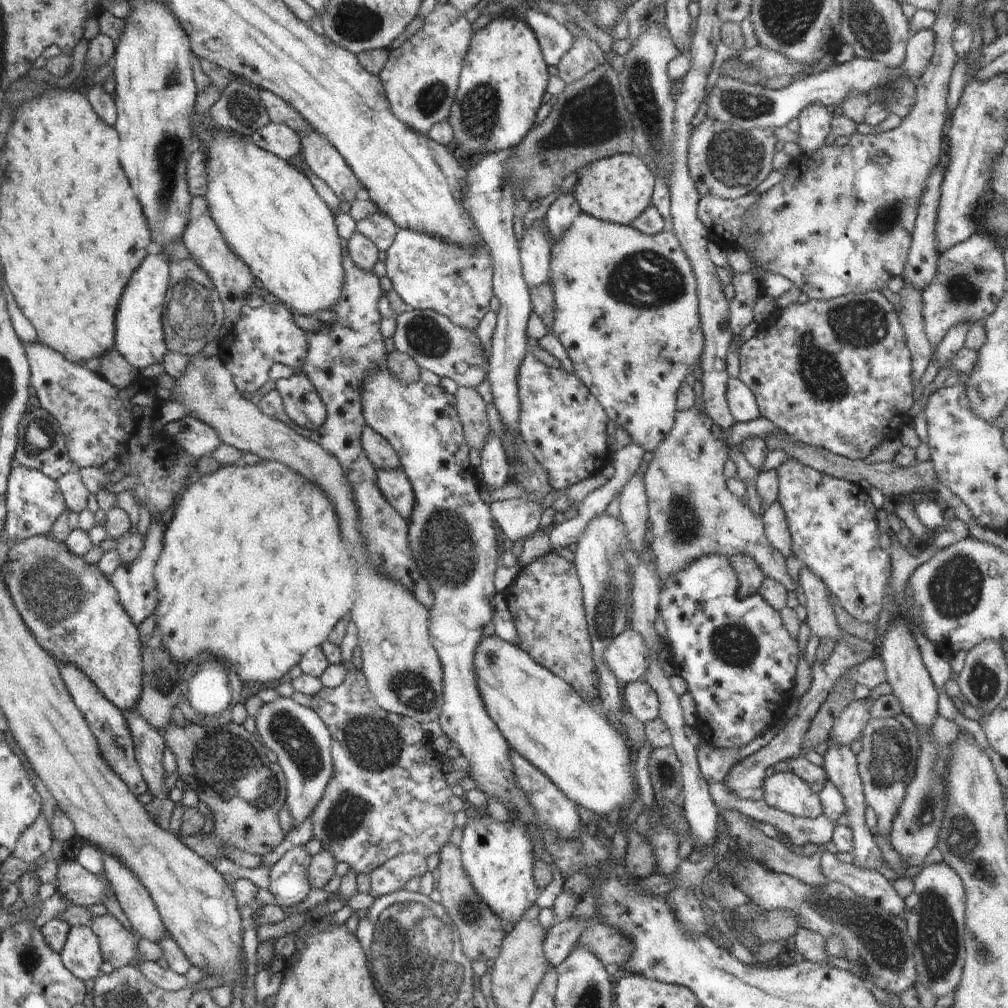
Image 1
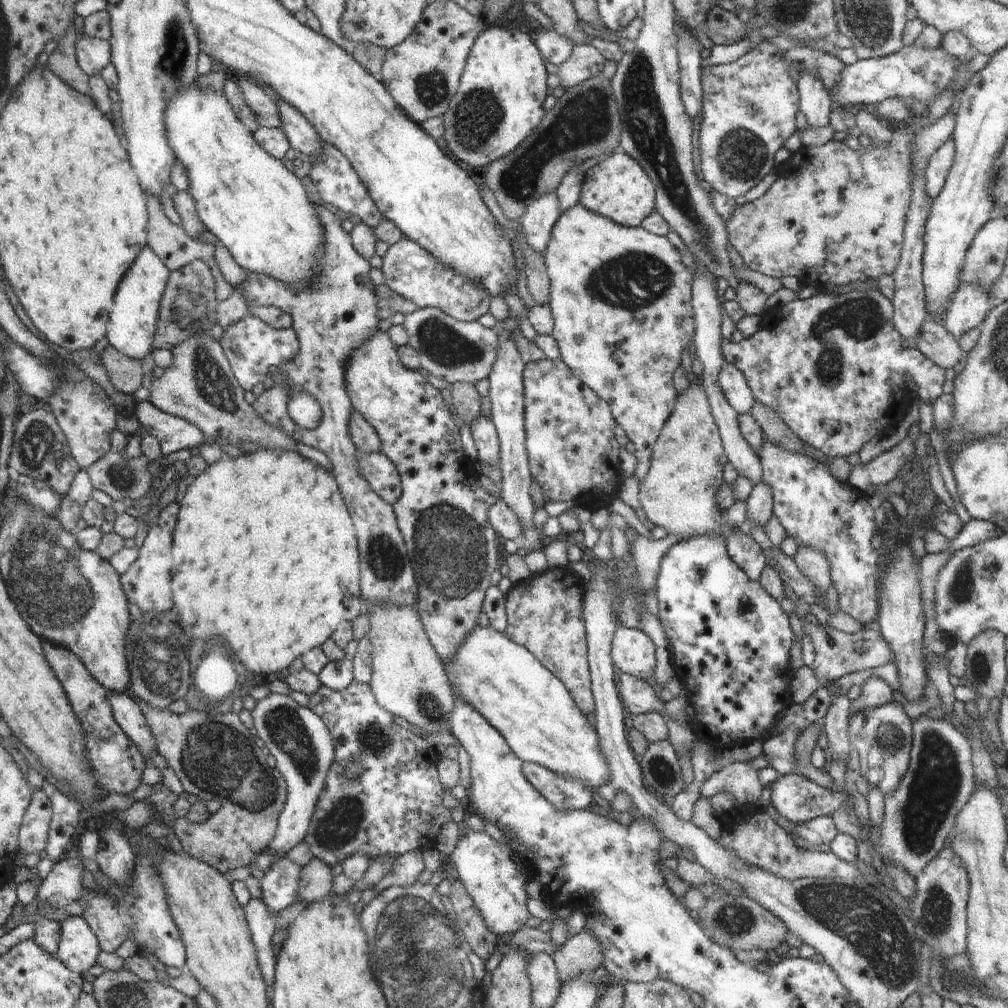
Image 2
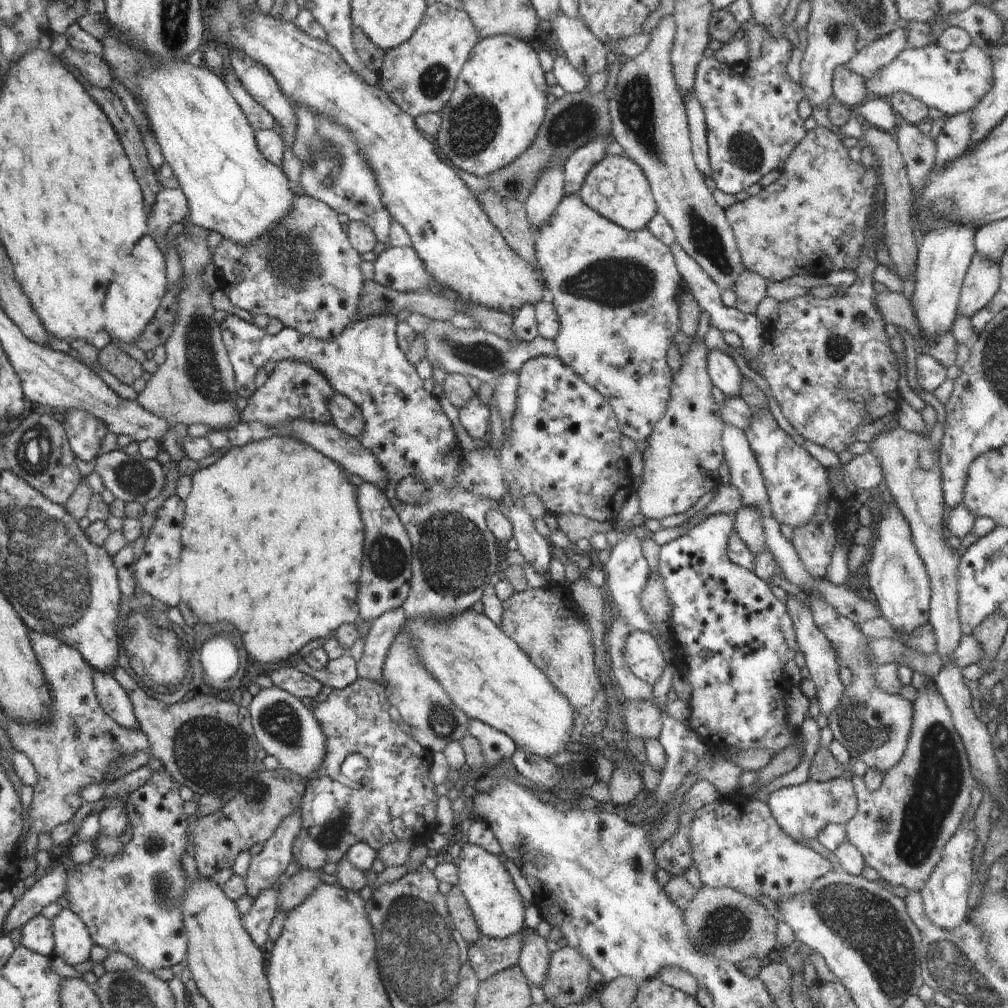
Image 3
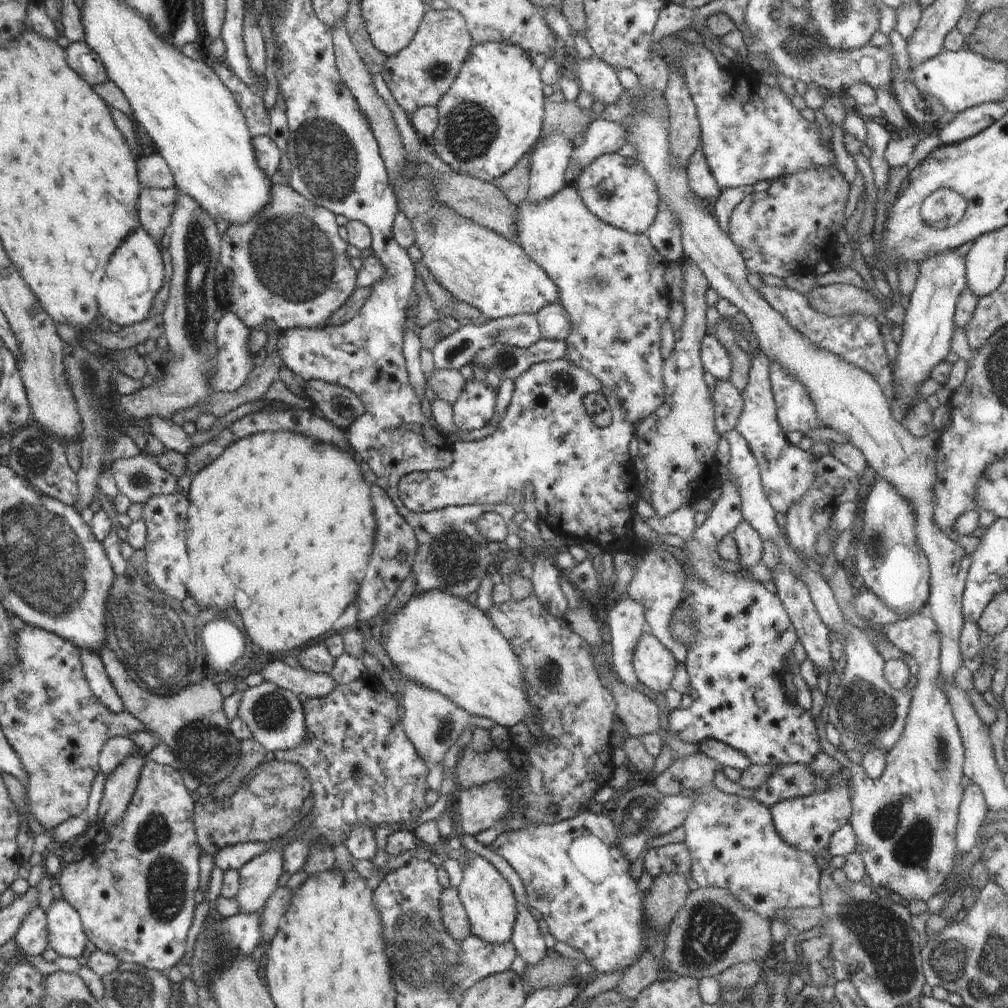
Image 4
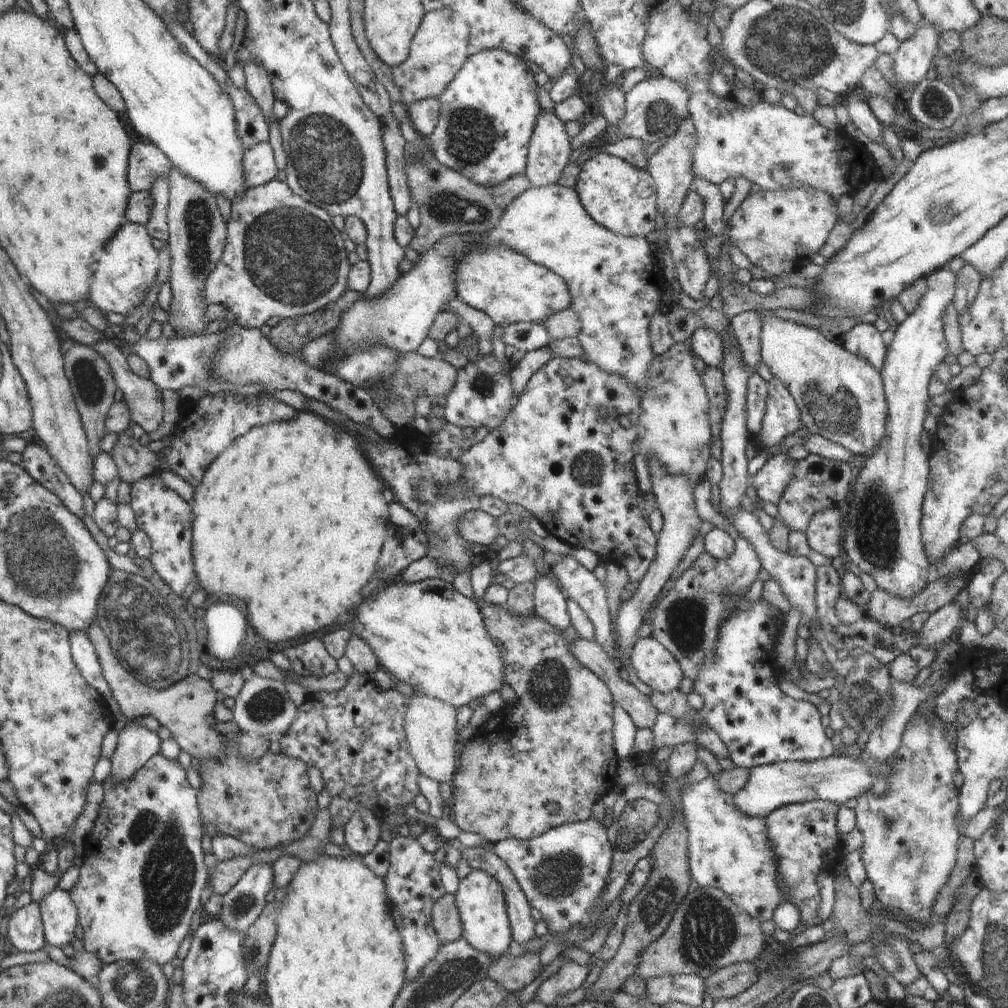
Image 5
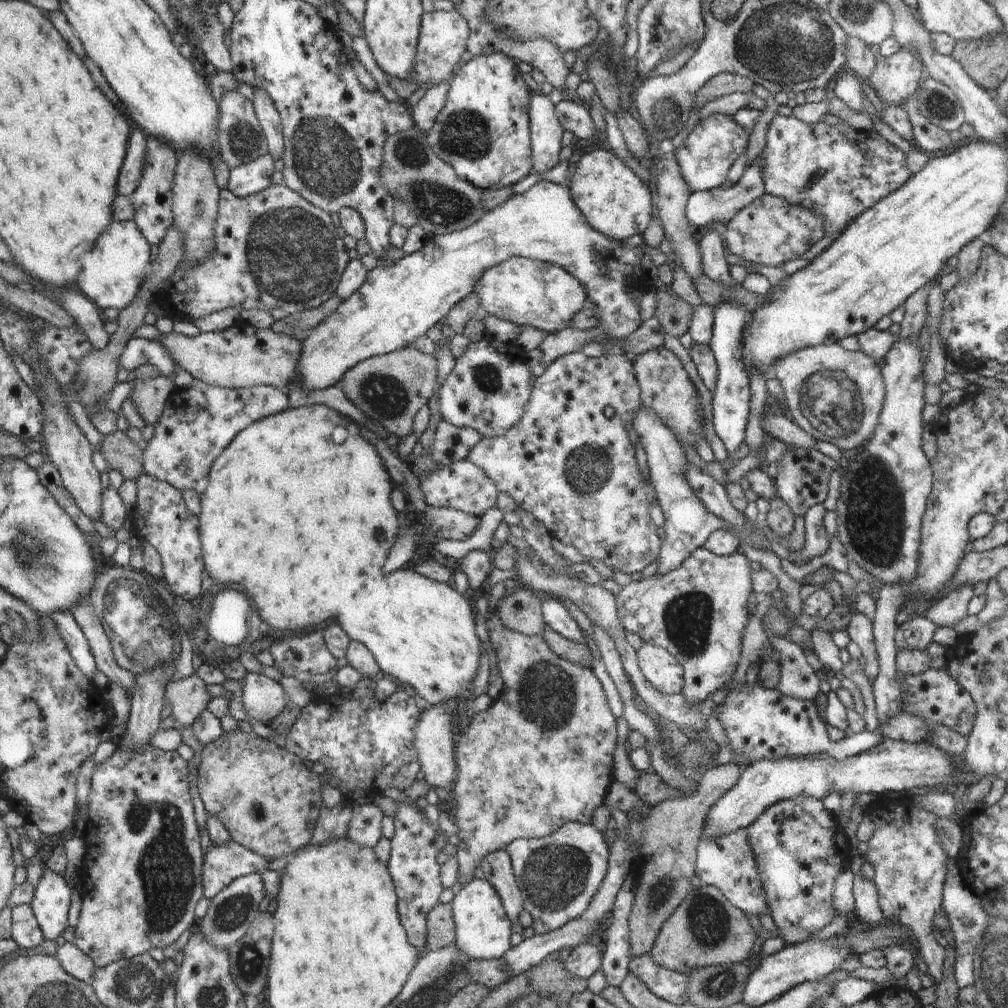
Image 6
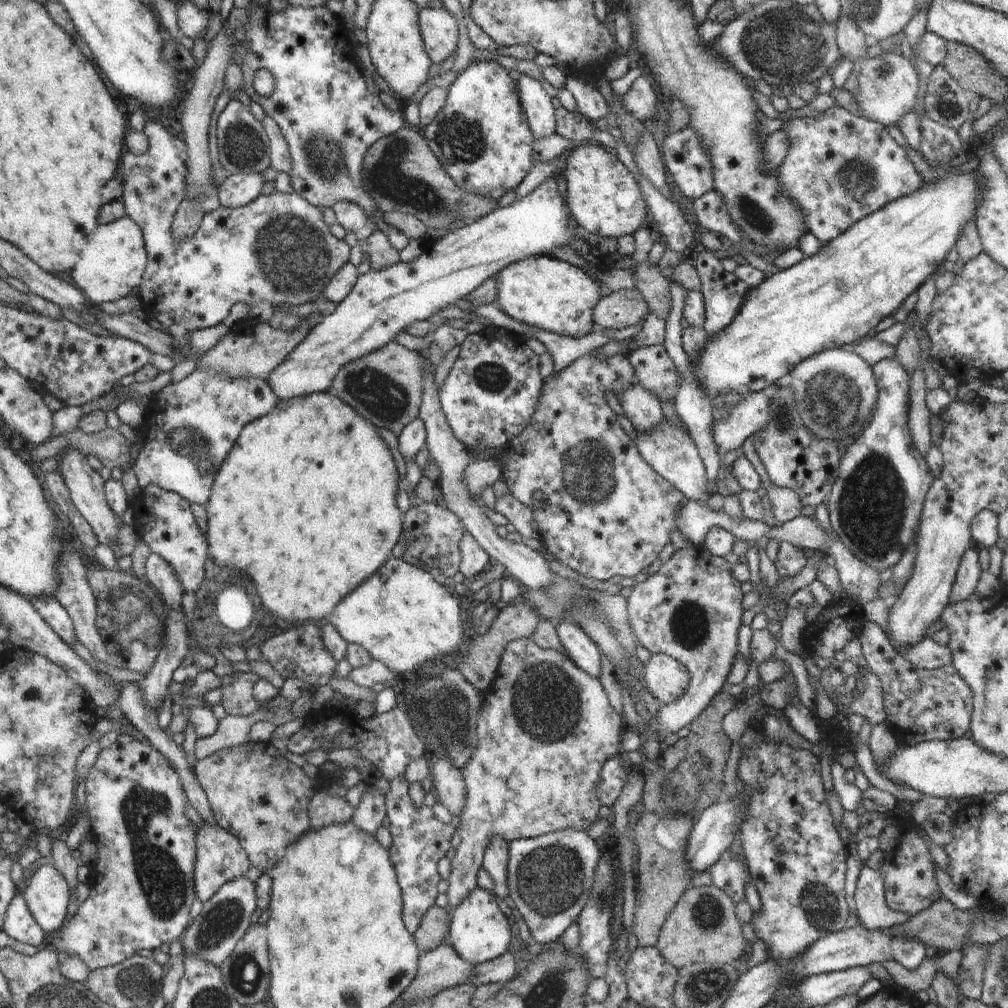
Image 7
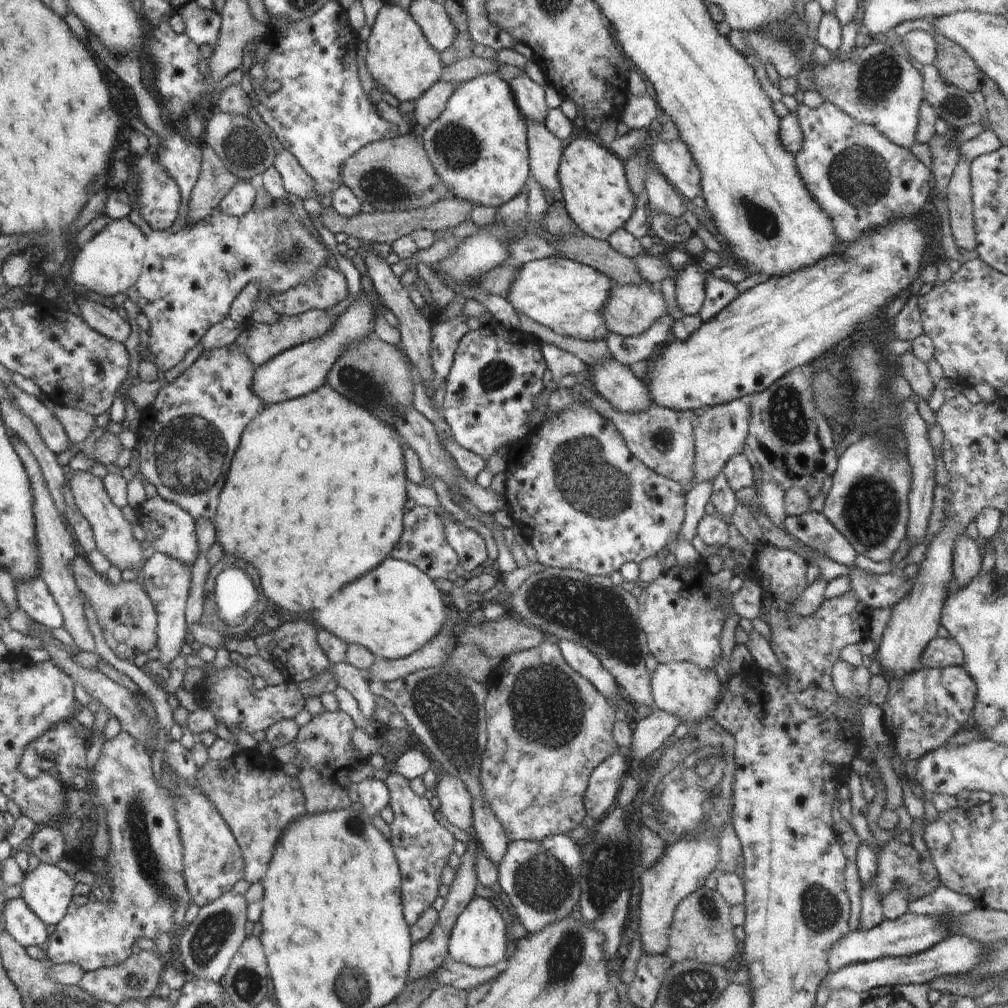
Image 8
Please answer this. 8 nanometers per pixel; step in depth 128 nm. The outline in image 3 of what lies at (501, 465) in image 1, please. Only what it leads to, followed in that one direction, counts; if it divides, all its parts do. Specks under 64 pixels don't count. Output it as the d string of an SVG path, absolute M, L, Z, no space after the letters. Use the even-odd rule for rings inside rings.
M477 394L458 409L458 418L472 438L483 439L490 430L490 409Z

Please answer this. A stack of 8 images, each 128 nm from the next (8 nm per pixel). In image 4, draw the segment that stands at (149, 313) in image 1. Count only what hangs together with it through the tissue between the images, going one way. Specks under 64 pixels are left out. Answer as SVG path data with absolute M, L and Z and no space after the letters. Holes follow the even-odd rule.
M141 226L136 228L112 253L108 270L112 272L108 272L108 278L98 280L100 284L96 290L99 316L116 322L122 328L146 320L157 290L164 284L165 268L158 242Z

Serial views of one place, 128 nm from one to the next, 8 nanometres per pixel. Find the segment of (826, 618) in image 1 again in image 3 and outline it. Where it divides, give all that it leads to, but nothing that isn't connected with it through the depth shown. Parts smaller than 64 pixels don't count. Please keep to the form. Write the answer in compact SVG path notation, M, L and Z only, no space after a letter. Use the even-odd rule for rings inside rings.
M828 501L820 503L816 507L815 515L793 530L790 541L806 570L818 580L826 577L826 568L830 564L836 544L837 531L826 515L827 506Z

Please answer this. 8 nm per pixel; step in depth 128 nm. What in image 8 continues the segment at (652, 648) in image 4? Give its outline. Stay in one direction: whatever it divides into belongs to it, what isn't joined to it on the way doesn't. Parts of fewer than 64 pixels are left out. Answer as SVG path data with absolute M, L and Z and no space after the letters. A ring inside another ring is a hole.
M671 661L658 664L651 678L652 697L655 707L680 718L680 723L700 722L713 715L718 707L721 683L714 672L704 672L690 662Z

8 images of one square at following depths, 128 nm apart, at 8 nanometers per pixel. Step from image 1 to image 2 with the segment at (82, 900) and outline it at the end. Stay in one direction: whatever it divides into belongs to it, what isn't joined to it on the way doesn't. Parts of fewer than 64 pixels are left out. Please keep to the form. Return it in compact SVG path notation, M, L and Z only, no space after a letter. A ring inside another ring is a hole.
M61 858L54 862L52 870L38 887L34 900L39 905L46 903L54 909L76 902L84 890L80 877L82 870L80 858Z

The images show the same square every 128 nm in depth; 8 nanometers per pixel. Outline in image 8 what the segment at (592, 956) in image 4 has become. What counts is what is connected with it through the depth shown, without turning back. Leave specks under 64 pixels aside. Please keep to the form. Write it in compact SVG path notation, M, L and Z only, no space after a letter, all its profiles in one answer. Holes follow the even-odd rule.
M565 834L543 840L510 841L506 856L497 868L497 890L528 933L536 934L544 926L563 920L573 912L581 894L578 880L582 862L584 856L579 842Z

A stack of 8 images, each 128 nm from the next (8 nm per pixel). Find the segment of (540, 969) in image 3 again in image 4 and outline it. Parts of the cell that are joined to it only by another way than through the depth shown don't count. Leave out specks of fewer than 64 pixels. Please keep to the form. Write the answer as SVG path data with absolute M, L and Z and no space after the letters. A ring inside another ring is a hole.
M517 902L516 910L512 938L514 948L526 964L536 964L546 956L548 948L544 944L544 937L540 934L538 923L532 917L528 906Z

